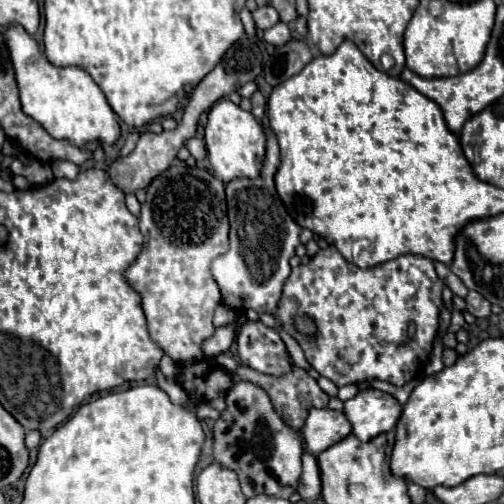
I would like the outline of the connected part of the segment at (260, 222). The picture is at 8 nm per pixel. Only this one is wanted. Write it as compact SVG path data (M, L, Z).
M267 129L267 157L259 179L235 179L225 185L227 209L229 209L229 241L231 247L223 257L211 263L211 275L221 291L221 303L233 309L255 309L261 313L273 313L283 283L287 281L291 267L289 259L299 245L301 227L291 219L283 201L275 189L275 173L279 169L279 145L273 131Z

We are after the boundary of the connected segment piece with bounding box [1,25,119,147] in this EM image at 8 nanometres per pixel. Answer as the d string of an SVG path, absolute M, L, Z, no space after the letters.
M11 25L1 29L5 45L9 49L9 57L15 69L15 79L19 87L19 101L23 105L25 115L33 117L37 123L45 127L45 131L55 139L69 139L77 147L89 141L115 143L119 139L119 123L109 107L105 95L97 87L97 83L83 71L81 67L55 67L47 61L37 41L21 27Z

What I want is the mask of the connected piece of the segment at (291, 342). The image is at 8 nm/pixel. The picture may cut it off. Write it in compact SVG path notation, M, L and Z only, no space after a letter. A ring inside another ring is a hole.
M278 323L277 326L277 331L279 332L280 337L283 337L283 341L285 345L287 345L287 351L289 351L289 355L291 355L291 359L293 359L293 363L295 363L297 367L301 367L301 369L309 371L309 369L311 369L311 365L307 363L307 359L305 359L305 355L303 355L303 351L301 351L301 347L297 345L297 341L295 341L293 337L289 337L287 333L283 333L283 330L280 328Z

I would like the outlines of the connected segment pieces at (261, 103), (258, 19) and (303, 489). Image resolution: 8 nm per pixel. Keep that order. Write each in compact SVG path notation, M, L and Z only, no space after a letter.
M257 91L253 97L251 97L251 103L253 103L253 115L261 121L263 119L263 113L265 113L265 105L267 105L267 101L265 101L265 97Z
M259 7L255 13L253 13L253 19L255 19L255 25L265 31L269 27L273 27L277 21L279 21L279 15L273 7Z
M311 453L303 455L303 475L299 479L297 493L305 501L315 501L321 495L321 471L317 457Z

